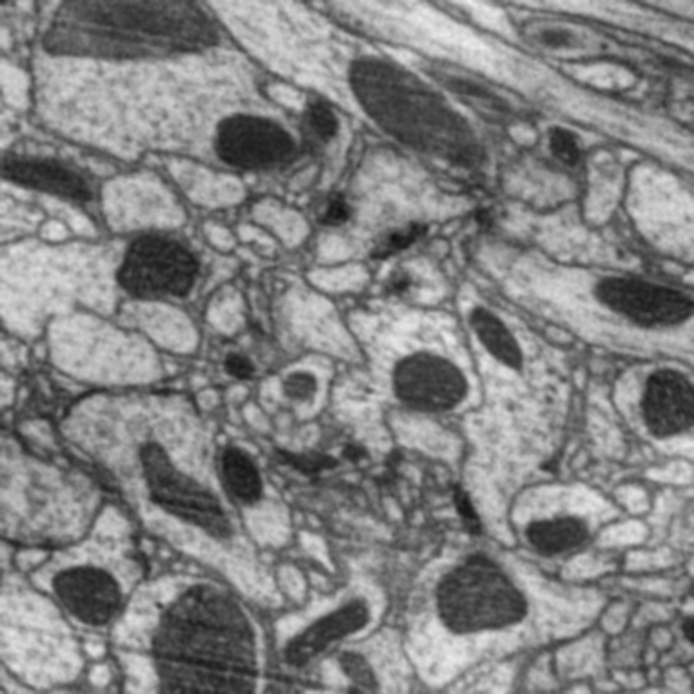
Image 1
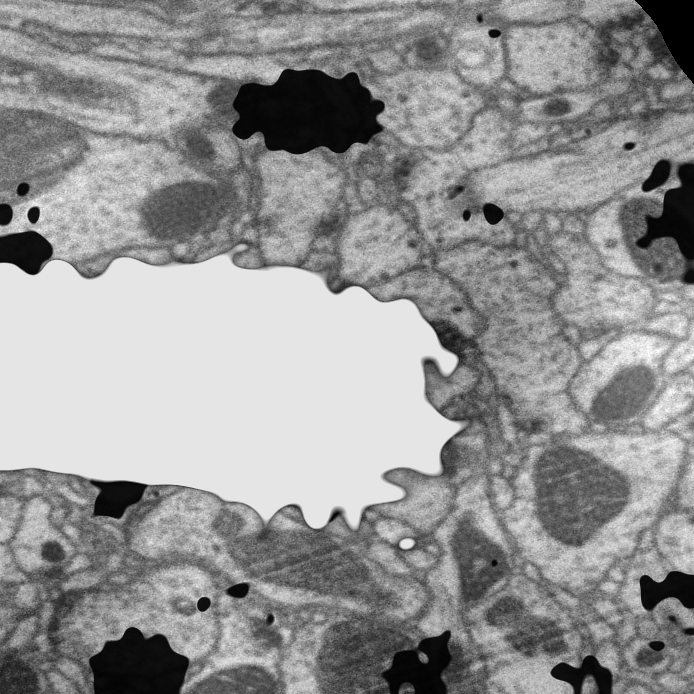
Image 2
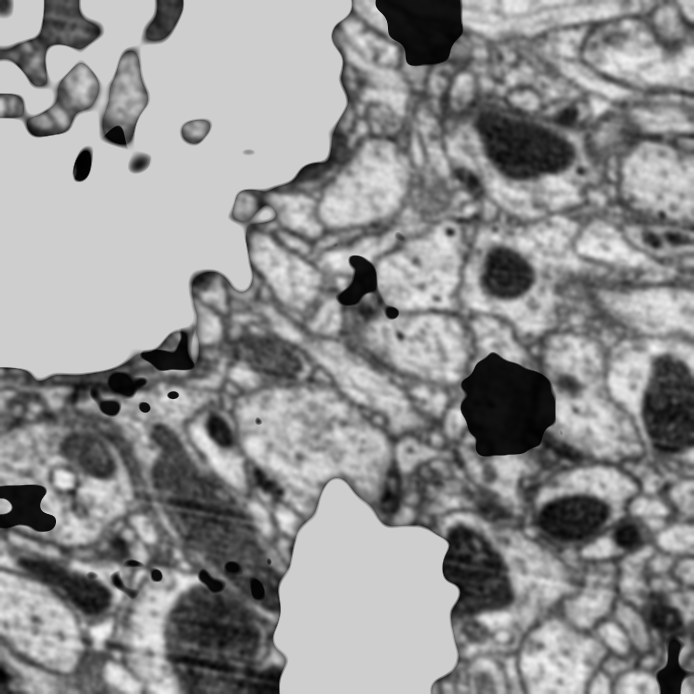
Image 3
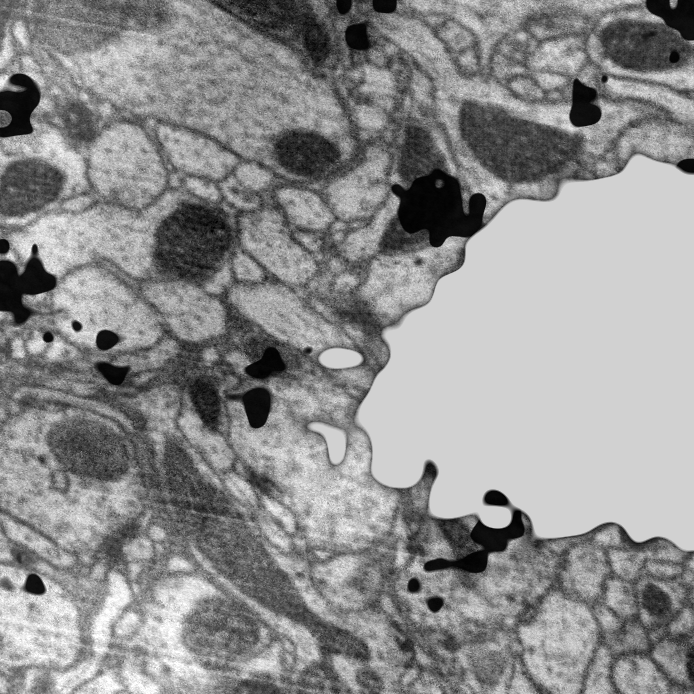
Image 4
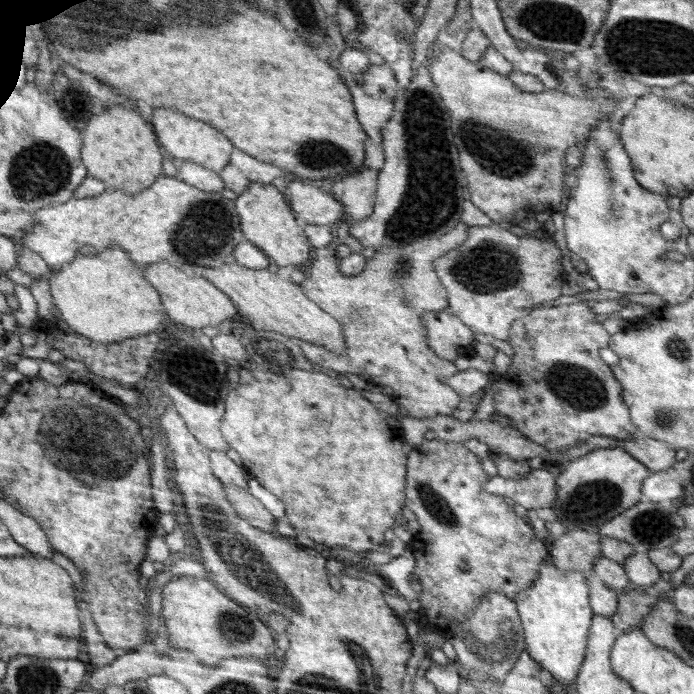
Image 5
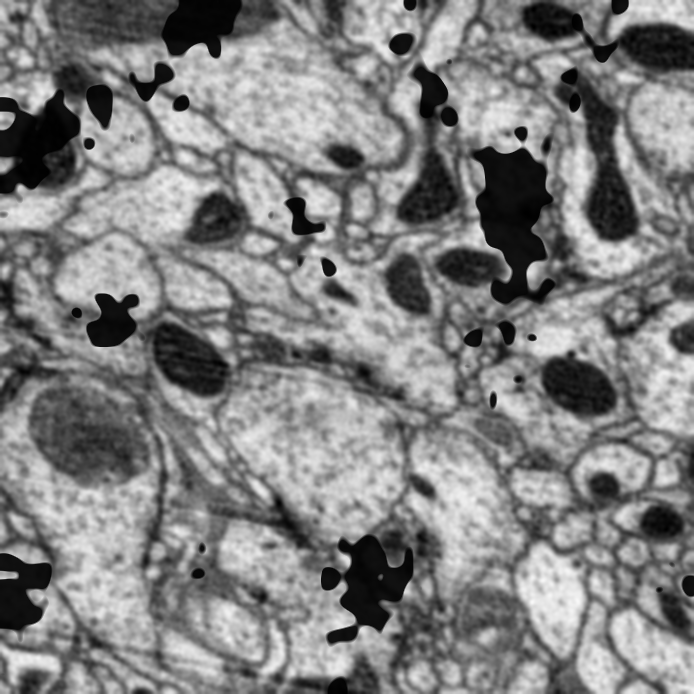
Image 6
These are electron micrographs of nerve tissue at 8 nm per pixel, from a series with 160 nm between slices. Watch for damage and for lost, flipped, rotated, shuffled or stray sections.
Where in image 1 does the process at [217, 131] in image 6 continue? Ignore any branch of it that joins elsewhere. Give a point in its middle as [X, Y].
[213, 190]

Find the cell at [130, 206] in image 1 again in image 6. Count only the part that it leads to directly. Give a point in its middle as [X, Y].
[117, 136]

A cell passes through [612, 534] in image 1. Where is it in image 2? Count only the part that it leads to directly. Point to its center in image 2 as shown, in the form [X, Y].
[686, 351]

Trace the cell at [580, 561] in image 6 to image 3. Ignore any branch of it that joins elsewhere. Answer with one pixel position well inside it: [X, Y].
[557, 663]

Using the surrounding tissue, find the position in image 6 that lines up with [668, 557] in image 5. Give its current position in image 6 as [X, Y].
[668, 557]

